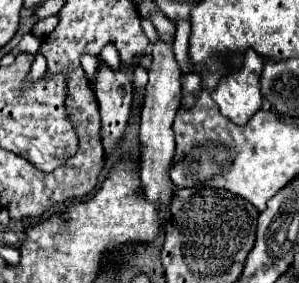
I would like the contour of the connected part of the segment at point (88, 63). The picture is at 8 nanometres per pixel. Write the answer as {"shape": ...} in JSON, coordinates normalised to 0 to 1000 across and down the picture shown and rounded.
{"shape":[[[274,198],[274,226],[281,226],[281,247],[288,247],[288,269],[314,297],[321,290],[321,269],[334,254],[334,212],[321,198]]]}

